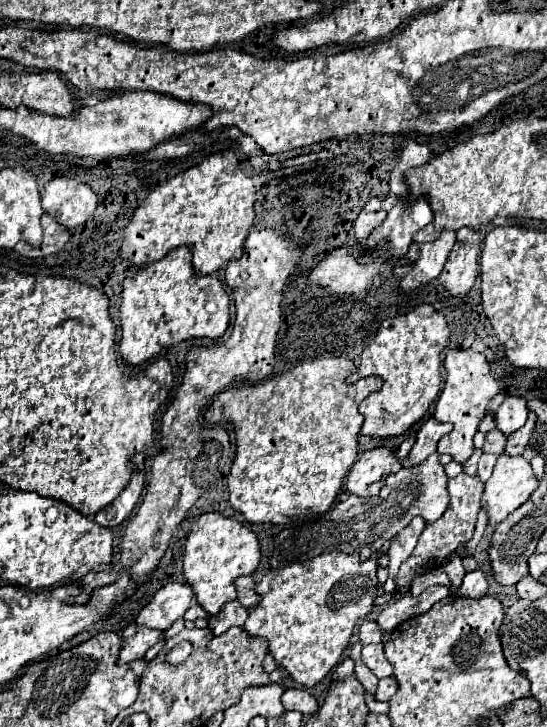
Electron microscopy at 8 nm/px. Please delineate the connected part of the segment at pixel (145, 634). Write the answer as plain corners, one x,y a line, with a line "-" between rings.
130,623
124,631
122,631
122,651
118,655
118,661
130,663
134,659
142,659
146,655
146,651
158,643
164,637
164,631
156,631
156,629
148,629
148,627
138,627
136,623

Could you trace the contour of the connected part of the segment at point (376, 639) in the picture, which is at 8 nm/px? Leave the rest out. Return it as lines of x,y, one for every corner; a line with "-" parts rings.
366,619
360,625
360,643
368,645
368,643
380,643
382,641
382,629
374,619

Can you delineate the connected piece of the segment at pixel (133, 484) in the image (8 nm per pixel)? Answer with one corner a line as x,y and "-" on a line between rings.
136,469
130,483
124,487
124,491
102,511
96,513
96,521
104,527
116,527
122,521
126,521
134,509
134,505
140,499
140,493
144,489
144,471

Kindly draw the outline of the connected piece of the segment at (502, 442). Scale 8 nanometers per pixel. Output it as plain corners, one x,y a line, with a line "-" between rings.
492,429
488,435
486,435
486,445
484,445
484,451
486,453
504,453
504,447
506,447
506,441
508,437
504,433
500,433
500,429

